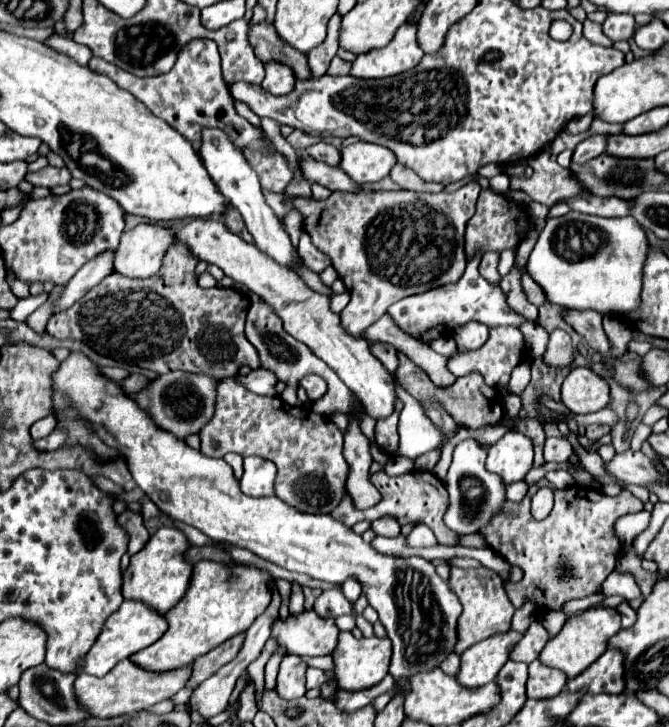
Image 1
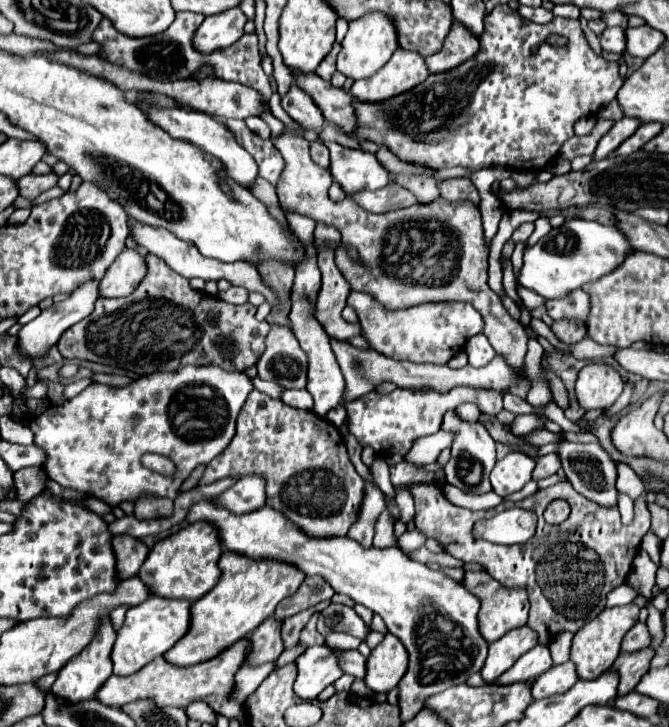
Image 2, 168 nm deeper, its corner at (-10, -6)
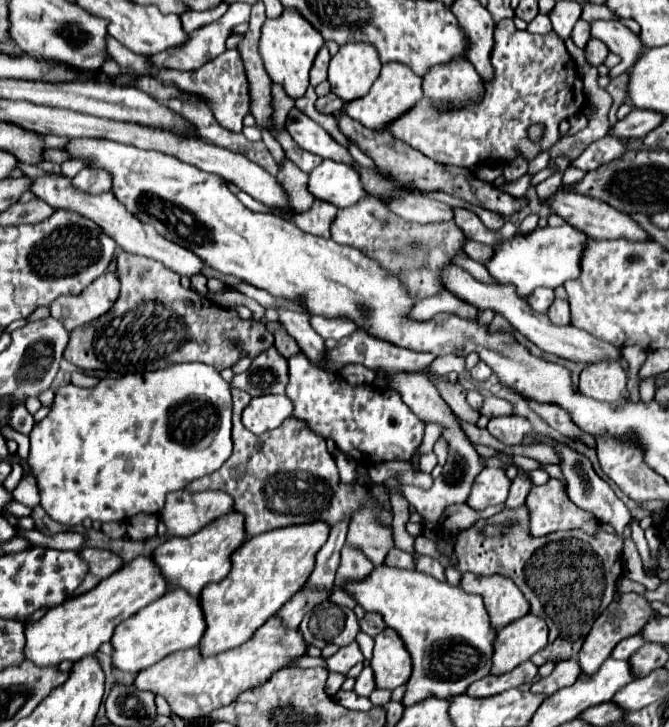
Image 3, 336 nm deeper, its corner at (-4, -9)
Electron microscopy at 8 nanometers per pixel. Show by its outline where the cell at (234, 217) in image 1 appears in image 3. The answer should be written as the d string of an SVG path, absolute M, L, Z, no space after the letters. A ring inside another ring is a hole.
M266 321L266 329L274 335L274 339L276 339L274 345L276 345L276 349L280 349L280 353L284 357L292 357L292 353L300 351L298 343L294 341L294 337L288 335L286 327L280 321Z

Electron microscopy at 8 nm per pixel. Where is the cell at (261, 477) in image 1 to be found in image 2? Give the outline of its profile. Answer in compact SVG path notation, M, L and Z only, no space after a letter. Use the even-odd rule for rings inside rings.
M258 476L240 478L232 488L228 488L226 492L212 498L212 502L216 506L230 510L232 514L254 512L254 510L262 508L266 502L266 482Z

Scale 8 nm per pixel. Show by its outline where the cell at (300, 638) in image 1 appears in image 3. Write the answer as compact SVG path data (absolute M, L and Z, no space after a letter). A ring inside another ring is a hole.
M364 665L362 673L356 677L354 691L356 691L358 695L364 695L364 697L370 697L370 693L374 691L374 673L372 673L370 665Z

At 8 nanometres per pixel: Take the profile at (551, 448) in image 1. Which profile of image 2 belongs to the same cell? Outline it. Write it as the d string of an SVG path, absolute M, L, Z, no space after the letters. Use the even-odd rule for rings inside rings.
M552 452L552 454L546 454L542 456L538 462L536 462L536 468L534 468L534 482L542 480L542 478L548 478L552 474L556 474L556 470L560 468L560 458Z

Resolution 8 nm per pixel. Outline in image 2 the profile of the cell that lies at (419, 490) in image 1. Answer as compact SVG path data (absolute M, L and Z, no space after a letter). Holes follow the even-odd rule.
M560 482L546 490L538 490L526 500L520 500L518 504L502 502L496 508L482 512L472 512L454 506L452 502L446 500L442 490L432 484L416 484L410 488L410 492L416 502L418 530L422 530L428 538L438 540L450 556L462 562L480 564L500 584L520 586L528 590L530 596L528 626L532 626L538 632L542 646L548 646L552 636L556 634L562 632L576 634L586 622L594 620L606 608L606 594L626 582L640 540L650 528L650 512L644 502L644 496L640 496L634 504L634 522L630 526L624 526L620 522L620 512L616 508L602 508L596 502L590 502L588 498L578 494L570 486L570 482ZM556 498L568 500L572 512L570 518L560 526L548 526L542 518L542 512ZM514 506L534 510L538 516L536 534L526 544L502 546L472 536L472 526L476 520L492 518L494 514ZM594 552L600 556L600 564L598 560L594 560Z

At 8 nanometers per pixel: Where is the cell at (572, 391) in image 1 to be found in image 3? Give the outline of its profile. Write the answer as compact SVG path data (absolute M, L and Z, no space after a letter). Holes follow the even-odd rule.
M618 361L590 363L580 373L580 393L606 403L616 403L626 391L626 371Z

